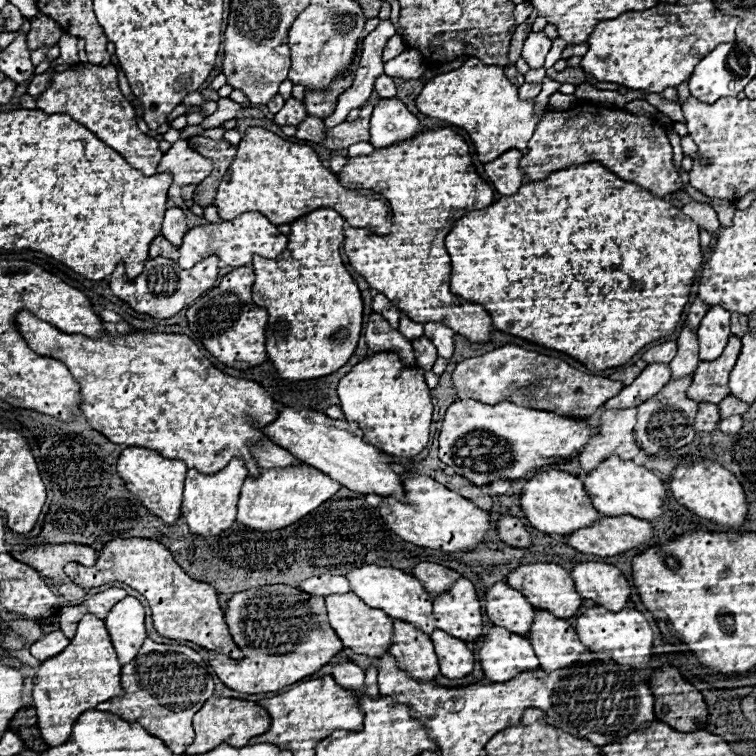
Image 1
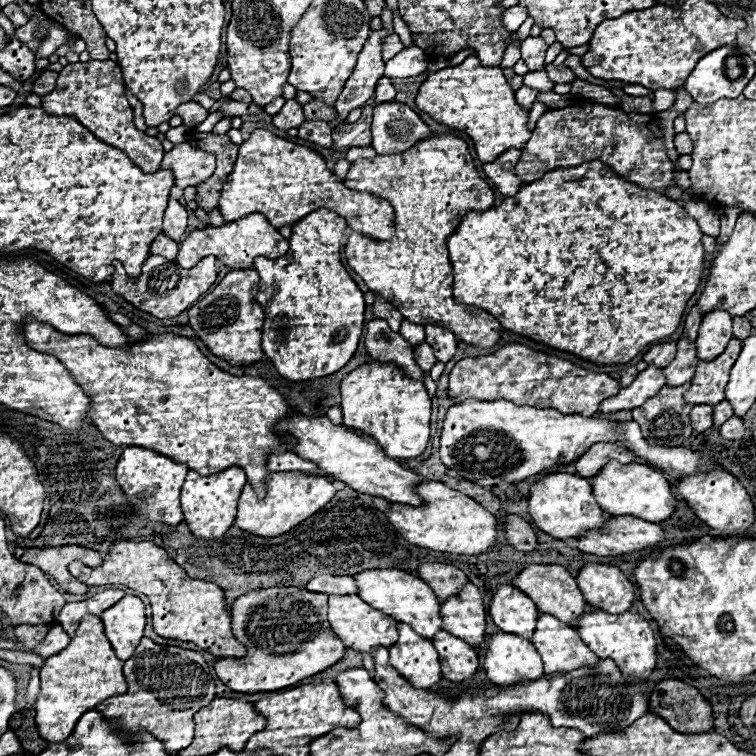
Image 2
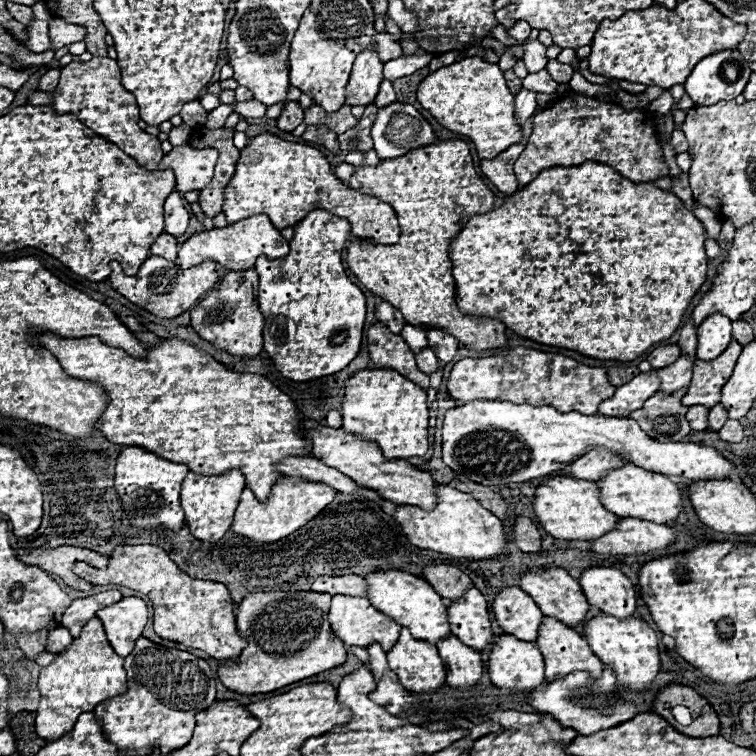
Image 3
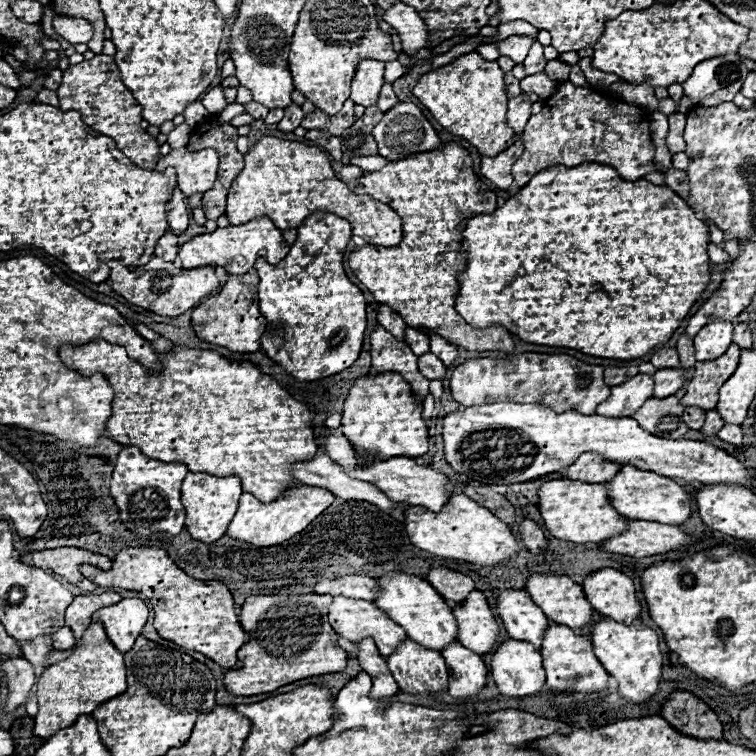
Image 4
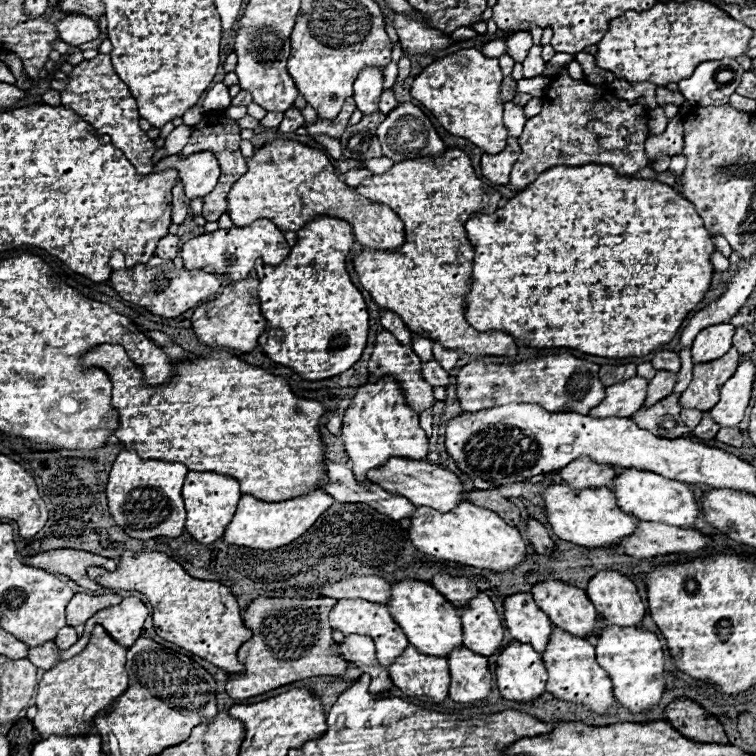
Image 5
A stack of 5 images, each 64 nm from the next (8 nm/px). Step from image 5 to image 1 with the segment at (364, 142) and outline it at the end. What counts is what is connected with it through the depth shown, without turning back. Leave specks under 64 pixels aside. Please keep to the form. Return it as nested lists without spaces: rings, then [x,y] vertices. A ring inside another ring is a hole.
[[[364,104],[360,108],[360,116],[354,122],[344,122],[338,124],[334,128],[326,128],[324,130],[324,142],[322,146],[330,148],[330,150],[338,150],[338,148],[348,148],[356,142],[366,142],[370,138],[368,134],[368,126],[370,126],[370,114],[372,114],[372,104]]]

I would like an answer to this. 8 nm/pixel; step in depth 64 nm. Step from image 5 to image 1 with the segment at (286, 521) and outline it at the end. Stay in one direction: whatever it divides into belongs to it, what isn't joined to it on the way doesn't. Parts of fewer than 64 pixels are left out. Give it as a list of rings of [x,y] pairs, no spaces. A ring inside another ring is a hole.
[[[298,464],[298,468],[272,468],[272,470],[260,470],[260,474],[248,476],[242,486],[240,502],[238,502],[238,522],[270,532],[270,530],[280,530],[302,516],[310,514],[316,510],[320,504],[324,504],[328,498],[332,498],[342,486],[328,478],[324,472],[308,466],[308,464]]]

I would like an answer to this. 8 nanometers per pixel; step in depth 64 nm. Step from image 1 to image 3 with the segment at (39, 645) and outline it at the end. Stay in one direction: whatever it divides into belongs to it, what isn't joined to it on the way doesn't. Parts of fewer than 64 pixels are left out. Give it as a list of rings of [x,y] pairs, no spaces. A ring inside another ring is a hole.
[[[54,628],[48,632],[48,640],[46,640],[46,652],[52,654],[60,654],[62,650],[66,650],[66,646],[72,642],[72,636],[66,628]]]

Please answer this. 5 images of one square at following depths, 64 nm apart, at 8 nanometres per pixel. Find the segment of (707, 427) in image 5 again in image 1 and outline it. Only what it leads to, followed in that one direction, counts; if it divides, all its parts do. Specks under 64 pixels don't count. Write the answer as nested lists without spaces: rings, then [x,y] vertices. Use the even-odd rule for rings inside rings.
[[[726,396],[718,406],[720,406],[720,416],[722,418],[734,416],[734,414],[744,414],[748,410],[744,400],[738,400],[736,396]]]

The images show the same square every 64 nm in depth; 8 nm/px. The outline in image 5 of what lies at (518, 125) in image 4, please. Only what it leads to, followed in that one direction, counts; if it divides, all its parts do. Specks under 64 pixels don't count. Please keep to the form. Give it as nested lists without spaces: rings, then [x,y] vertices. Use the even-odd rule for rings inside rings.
[[[506,102],[504,104],[504,126],[508,128],[508,134],[518,138],[522,134],[522,128],[526,124],[526,114],[524,114],[524,106],[518,106],[514,102]]]

